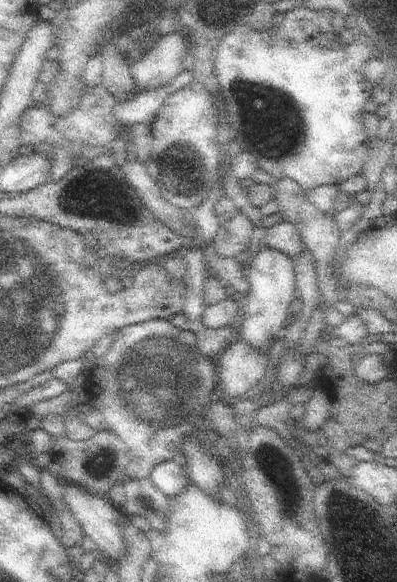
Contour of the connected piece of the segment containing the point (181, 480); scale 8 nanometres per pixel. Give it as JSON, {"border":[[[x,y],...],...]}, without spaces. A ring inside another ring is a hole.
{"border":[[[177,459],[157,465],[153,469],[153,473],[151,473],[149,479],[151,479],[151,483],[155,487],[159,487],[171,499],[177,497],[177,495],[181,495],[181,493],[185,493],[185,489],[191,485],[189,475],[187,475],[183,463],[179,463]]]}

